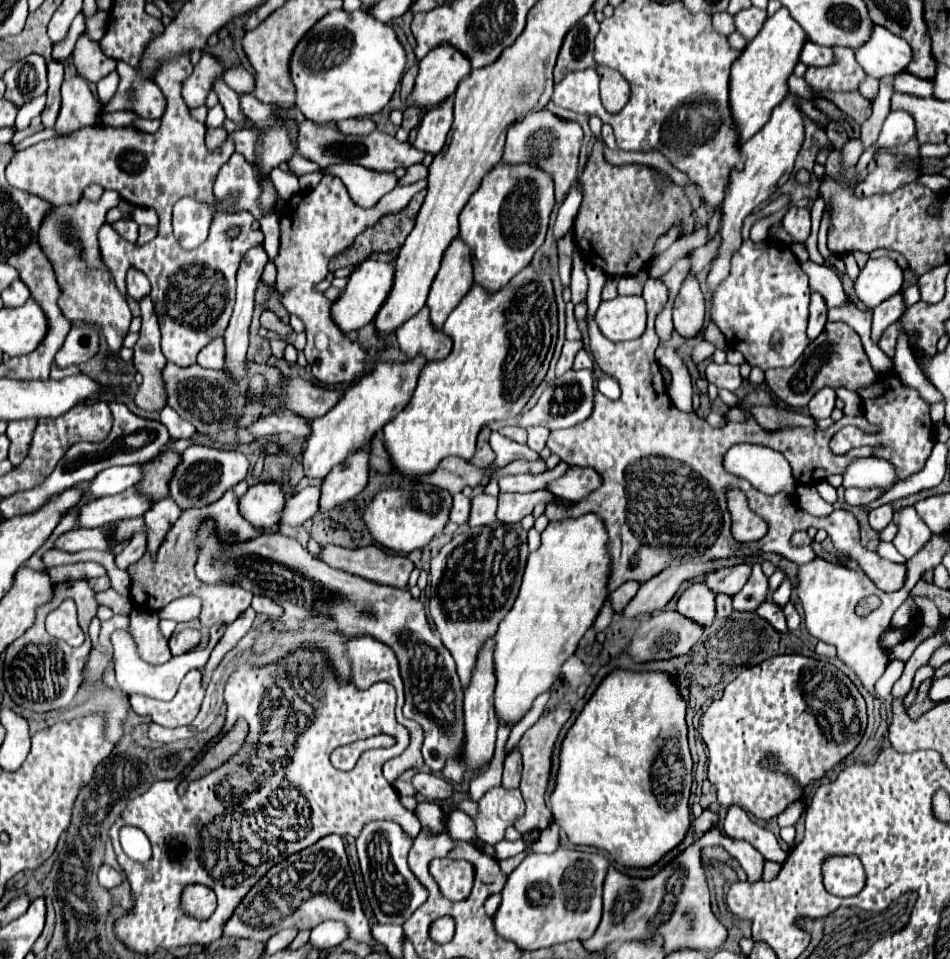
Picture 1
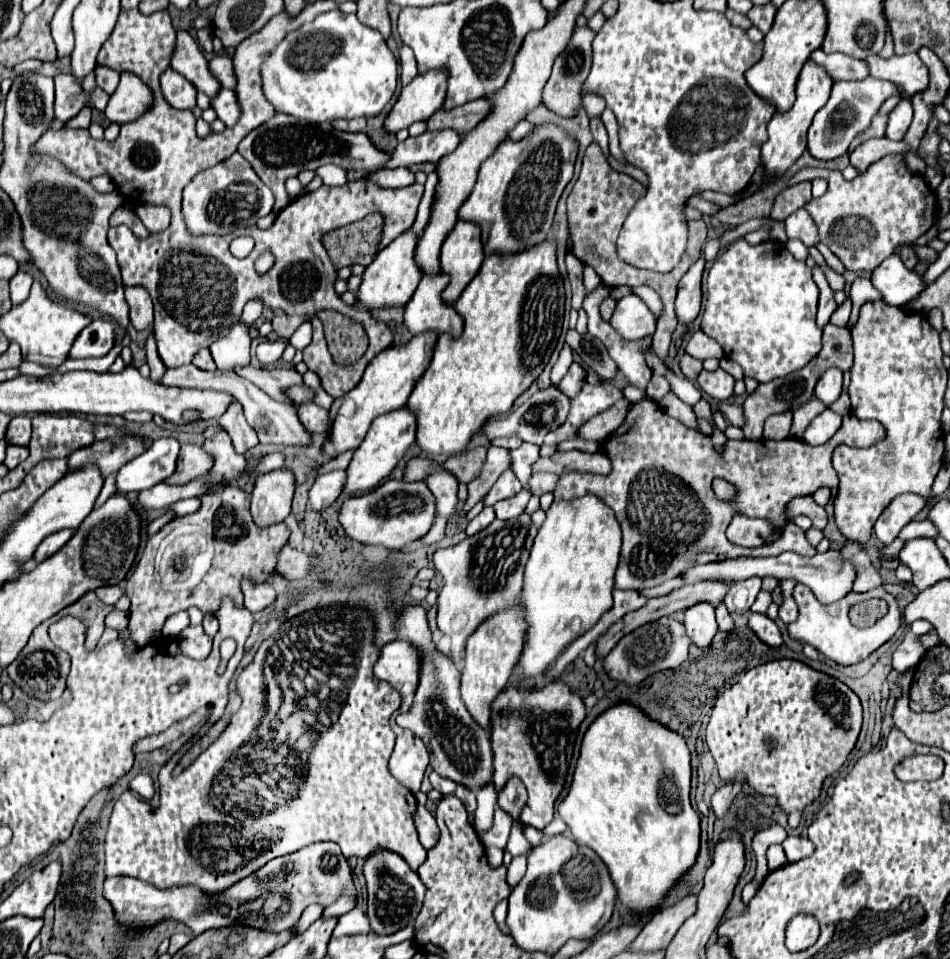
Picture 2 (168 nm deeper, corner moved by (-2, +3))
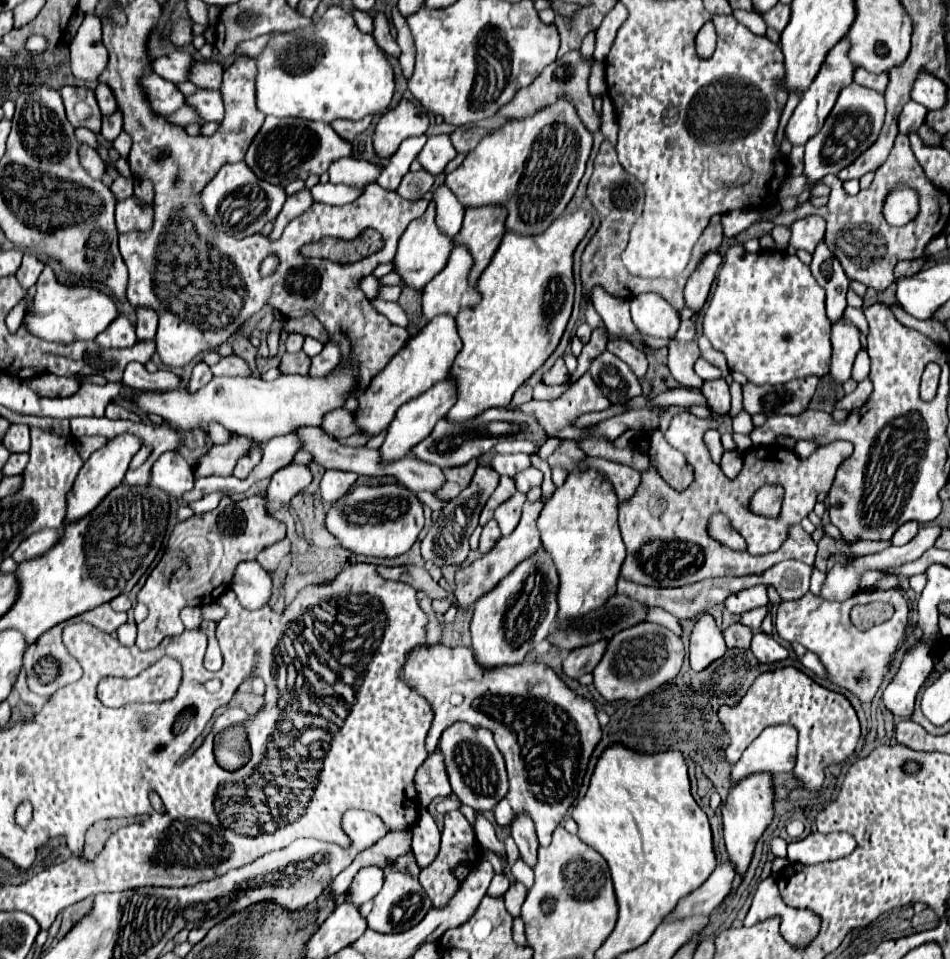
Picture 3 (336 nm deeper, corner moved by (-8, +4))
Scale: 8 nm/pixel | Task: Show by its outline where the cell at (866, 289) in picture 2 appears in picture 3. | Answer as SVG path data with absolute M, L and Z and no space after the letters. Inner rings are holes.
M861 349L861 351L857 353L857 359L855 359L855 365L853 365L851 377L853 377L855 381L863 381L867 375L869 375L869 355L867 355L867 351Z

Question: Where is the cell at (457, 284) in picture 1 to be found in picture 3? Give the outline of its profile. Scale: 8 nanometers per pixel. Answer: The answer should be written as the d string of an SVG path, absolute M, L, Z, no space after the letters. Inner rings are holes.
M491 207L487 209L465 209L465 219L461 233L455 237L457 243L463 243L473 255L473 269L469 275L469 283L475 285L485 267L489 265L491 257L495 255L505 229L503 221L507 219L507 209Z

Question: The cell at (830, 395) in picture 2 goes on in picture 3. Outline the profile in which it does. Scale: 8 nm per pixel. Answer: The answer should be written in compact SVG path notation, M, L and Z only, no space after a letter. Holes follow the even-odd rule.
M845 317L833 323L831 329L831 345L833 345L833 357L831 357L831 379L835 383L845 383L851 377L851 367L855 361L855 355L861 349L859 329Z

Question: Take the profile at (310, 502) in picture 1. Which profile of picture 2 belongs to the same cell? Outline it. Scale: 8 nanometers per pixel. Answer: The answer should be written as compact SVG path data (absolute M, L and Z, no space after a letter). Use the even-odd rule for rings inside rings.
M335 470L329 474L319 476L319 480L309 490L309 504L313 510L321 510L325 506L331 506L345 484L345 470Z

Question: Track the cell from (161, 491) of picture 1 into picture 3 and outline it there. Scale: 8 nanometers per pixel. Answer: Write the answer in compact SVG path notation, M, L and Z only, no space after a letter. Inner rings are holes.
M233 435L229 443L215 445L203 455L203 459L197 465L197 475L195 477L207 477L207 475L227 477L227 475L231 475L237 461L241 457L245 457L253 447L255 447L255 441L251 441L249 437Z

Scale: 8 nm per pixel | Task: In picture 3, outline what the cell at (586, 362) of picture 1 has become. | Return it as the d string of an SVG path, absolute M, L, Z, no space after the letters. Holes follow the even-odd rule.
M539 383L535 389L533 389L533 399L541 399L541 401L553 401L557 399L569 385L557 385L557 387L549 387L549 385L543 385Z

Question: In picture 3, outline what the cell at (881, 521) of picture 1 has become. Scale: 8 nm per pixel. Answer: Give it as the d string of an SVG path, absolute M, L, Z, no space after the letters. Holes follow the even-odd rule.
M909 521L909 523L901 525L901 527L897 529L897 533L893 535L891 543L893 543L893 545L905 545L907 541L911 541L911 539L915 537L917 529L919 529L919 525L915 525L915 521Z

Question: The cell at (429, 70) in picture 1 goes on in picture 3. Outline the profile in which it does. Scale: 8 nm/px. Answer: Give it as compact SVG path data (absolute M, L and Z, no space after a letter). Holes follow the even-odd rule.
M401 99L395 109L387 111L379 119L373 133L373 149L377 157L389 159L405 139L423 135L427 127L429 119L425 119L415 105Z

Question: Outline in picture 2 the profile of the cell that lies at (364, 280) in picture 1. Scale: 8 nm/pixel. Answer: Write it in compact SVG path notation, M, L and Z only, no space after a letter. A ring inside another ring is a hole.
M403 232L399 238L395 238L387 248L383 248L377 254L377 258L363 272L363 280L357 290L357 304L365 306L367 310L375 310L375 308L405 306L409 302L421 280L421 272L413 262L415 244L417 244L417 236L413 236L411 232Z

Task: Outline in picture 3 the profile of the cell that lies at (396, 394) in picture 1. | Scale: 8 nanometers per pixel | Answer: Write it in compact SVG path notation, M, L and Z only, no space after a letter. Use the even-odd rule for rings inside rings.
M435 317L435 321L429 321L423 327L423 331L413 339L409 339L407 345L387 363L387 367L379 375L371 379L369 387L357 397L359 411L355 413L355 421L363 429L363 433L373 437L385 431L403 403L419 397L435 383L447 379L449 369L459 353L459 347L461 347L461 339L453 317Z

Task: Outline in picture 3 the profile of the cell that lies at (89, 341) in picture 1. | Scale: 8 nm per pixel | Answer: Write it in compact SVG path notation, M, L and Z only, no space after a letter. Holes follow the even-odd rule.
M121 315L117 317L97 339L95 339L103 349L121 349L121 347L131 347L137 343L135 337L135 325Z

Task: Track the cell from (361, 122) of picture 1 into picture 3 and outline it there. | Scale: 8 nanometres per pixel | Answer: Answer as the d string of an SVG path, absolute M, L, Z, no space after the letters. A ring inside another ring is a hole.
M363 117L361 121L345 121L345 119L337 119L331 123L331 127L335 129L335 133L339 133L339 137L343 137L345 141L353 141L359 133L363 133L371 123L371 117Z

